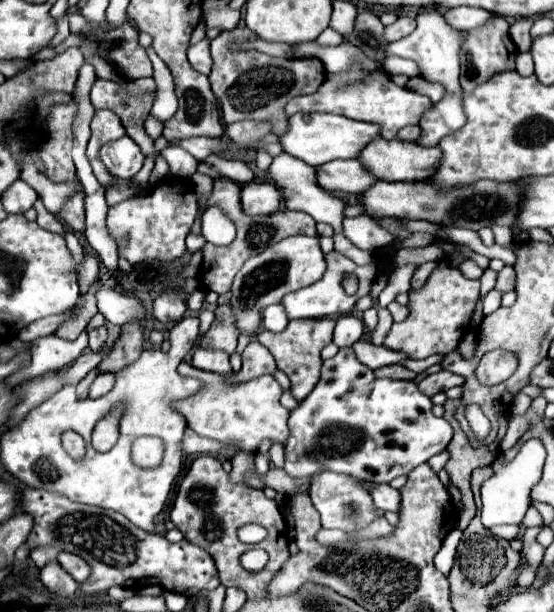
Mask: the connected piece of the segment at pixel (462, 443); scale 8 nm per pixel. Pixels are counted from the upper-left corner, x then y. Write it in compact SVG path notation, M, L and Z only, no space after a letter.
M447 400L447 402L445 402L445 418L453 424L453 430L455 430L455 436L453 436L453 440L449 442L449 448L447 448L449 454L451 454L451 458L449 458L449 462L447 462L447 466L445 466L445 470L449 472L451 482L457 484L459 490L463 492L463 504L465 504L465 510L459 514L457 528L459 528L459 530L465 530L467 524L471 522L471 518L473 518L477 512L476 504L473 502L473 492L471 492L471 486L469 486L469 476L471 476L471 472L473 472L475 468L489 466L489 464L499 456L499 442L501 442L501 438L505 436L505 430L507 430L507 424L509 424L509 416L505 416L505 414L499 414L499 416L497 416L497 418L499 418L499 434L497 434L497 438L495 438L493 444L489 444L489 446L481 446L481 448L473 448L473 446L469 444L467 436L463 434L459 422L455 420L455 410L457 410L457 406L459 406L459 400Z

